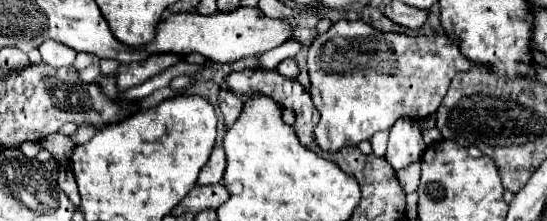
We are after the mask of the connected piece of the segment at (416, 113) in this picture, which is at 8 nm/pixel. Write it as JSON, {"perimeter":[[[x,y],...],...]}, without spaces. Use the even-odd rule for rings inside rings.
{"perimeter":[[[335,22],[325,34],[317,36],[309,46],[307,56],[309,78],[311,78],[311,100],[319,112],[319,124],[313,130],[313,138],[321,150],[337,152],[345,146],[357,146],[369,140],[375,132],[389,130],[397,118],[421,120],[431,116],[457,72],[471,68],[471,62],[459,52],[453,38],[441,34],[419,34],[407,36],[399,32],[381,32],[365,22]]]}

